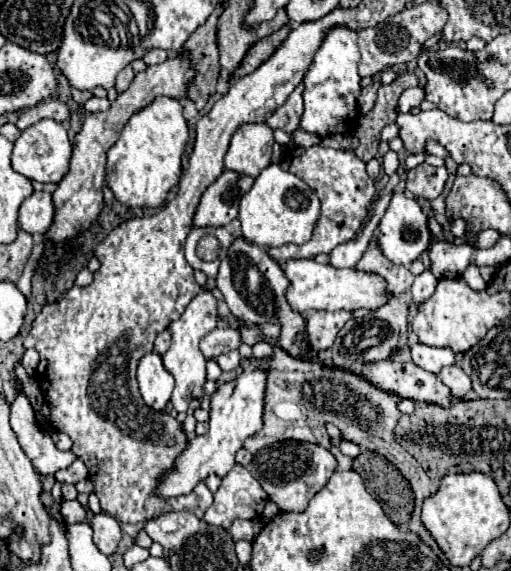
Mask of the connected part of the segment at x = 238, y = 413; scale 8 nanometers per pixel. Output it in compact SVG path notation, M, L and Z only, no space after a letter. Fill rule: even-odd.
M242 360L244 372L220 386L212 396L212 410L210 410L210 430L204 436L196 436L194 440L188 440L186 448L176 456L172 468L168 468L164 474L156 480L156 496L168 500L176 496L184 496L196 488L198 482L206 480L210 474L216 474L224 478L232 466L234 456L242 448L244 440L258 432L262 428L262 406L264 406L264 388L266 388L266 372L262 366L264 360Z

